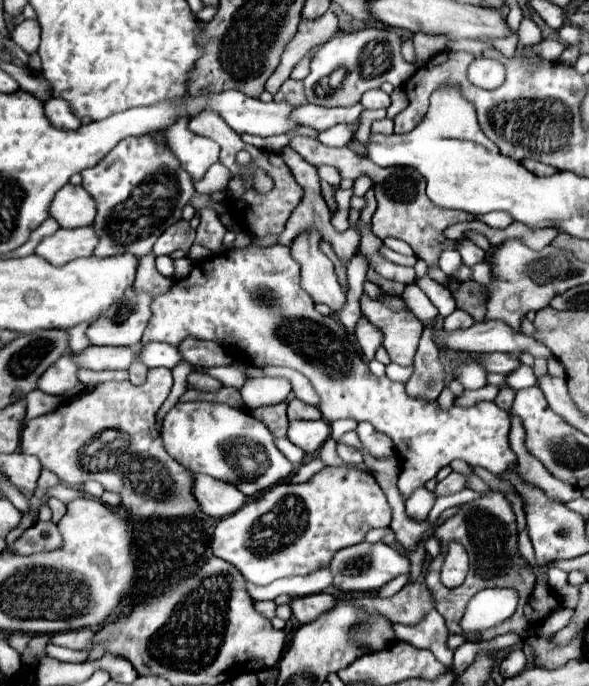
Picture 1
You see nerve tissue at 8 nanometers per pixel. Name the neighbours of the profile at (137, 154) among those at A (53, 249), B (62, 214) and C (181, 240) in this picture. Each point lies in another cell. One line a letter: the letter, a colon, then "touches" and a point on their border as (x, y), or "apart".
A: touches (98, 238)
B: touches (93, 199)
C: touches (163, 232)

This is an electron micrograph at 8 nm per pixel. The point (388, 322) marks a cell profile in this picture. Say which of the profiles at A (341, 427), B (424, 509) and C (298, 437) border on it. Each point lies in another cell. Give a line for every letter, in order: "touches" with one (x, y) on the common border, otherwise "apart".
A: apart
B: apart
C: apart

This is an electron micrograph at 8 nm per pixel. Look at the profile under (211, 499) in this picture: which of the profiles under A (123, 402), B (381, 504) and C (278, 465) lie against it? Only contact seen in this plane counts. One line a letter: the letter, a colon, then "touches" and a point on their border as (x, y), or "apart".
A: touches (194, 495)
B: touches (234, 511)
C: touches (224, 481)

